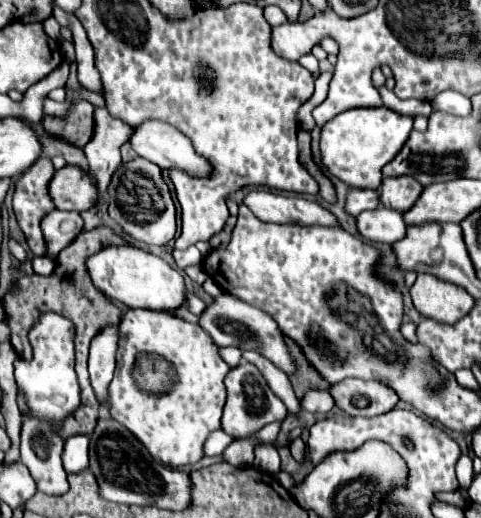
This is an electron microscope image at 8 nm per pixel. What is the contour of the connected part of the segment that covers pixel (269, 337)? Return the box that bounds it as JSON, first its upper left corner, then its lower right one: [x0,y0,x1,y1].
[199,293,297,377]

